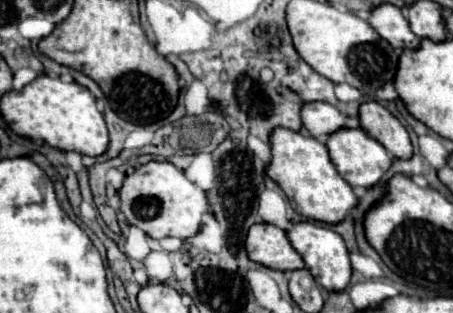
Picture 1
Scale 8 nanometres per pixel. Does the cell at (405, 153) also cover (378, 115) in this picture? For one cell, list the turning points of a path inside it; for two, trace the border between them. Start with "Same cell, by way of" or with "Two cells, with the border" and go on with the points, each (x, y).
Same cell, by way of (387, 137)

